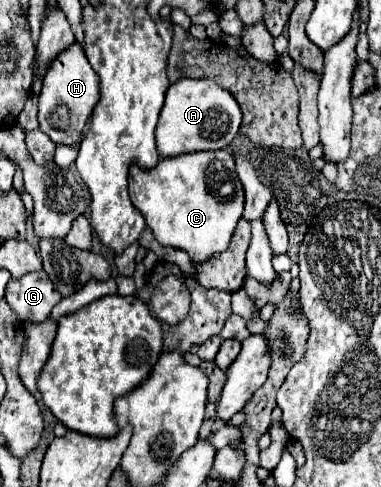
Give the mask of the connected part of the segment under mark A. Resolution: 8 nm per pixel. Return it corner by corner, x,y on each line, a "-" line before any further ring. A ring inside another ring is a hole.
180,78
170,84
156,126
156,144
162,158
198,150
228,148
240,130
242,112
236,98
210,78

